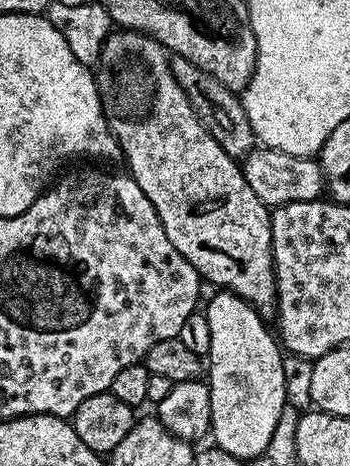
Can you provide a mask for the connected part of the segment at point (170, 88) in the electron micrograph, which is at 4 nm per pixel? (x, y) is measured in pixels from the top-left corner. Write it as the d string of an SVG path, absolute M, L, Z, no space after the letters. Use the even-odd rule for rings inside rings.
M115 29L108 34L106 42L102 46L96 65L96 79L99 99L102 102L103 112L106 115L106 122L110 131L114 133L114 137L118 139L118 149L121 157L123 159L126 157L126 162L130 165L128 173L130 177L136 180L136 184L140 184L144 196L148 196L148 200L152 200L152 208L156 208L156 212L164 224L164 232L168 232L168 240L172 240L173 246L176 247L176 252L180 252L184 256L184 260L188 260L188 264L192 264L192 268L196 268L198 275L205 281L207 278L214 285L214 288L231 290L233 294L250 303L263 318L267 320L273 319L278 305L278 289L274 279L274 261L272 260L270 210L260 200L260 196L256 196L256 192L252 192L248 180L242 175L241 165L235 159L230 158L228 152L224 152L224 148L220 148L220 144L216 144L216 140L207 132L204 123L194 113L184 88L176 80L172 58L166 47L161 46L155 38L150 37L148 34L143 34L140 30Z

